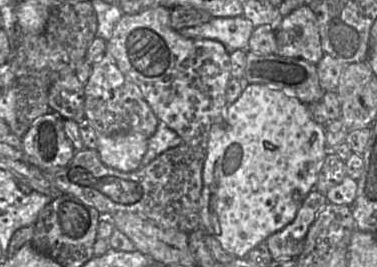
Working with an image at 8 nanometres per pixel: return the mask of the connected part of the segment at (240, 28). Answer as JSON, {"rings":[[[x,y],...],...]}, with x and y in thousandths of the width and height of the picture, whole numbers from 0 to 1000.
{"rings":[[[642,60],[562,64],[549,86],[496,101],[472,120],[491,142],[560,146],[586,157],[605,202],[623,187],[658,187],[674,90]]]}

